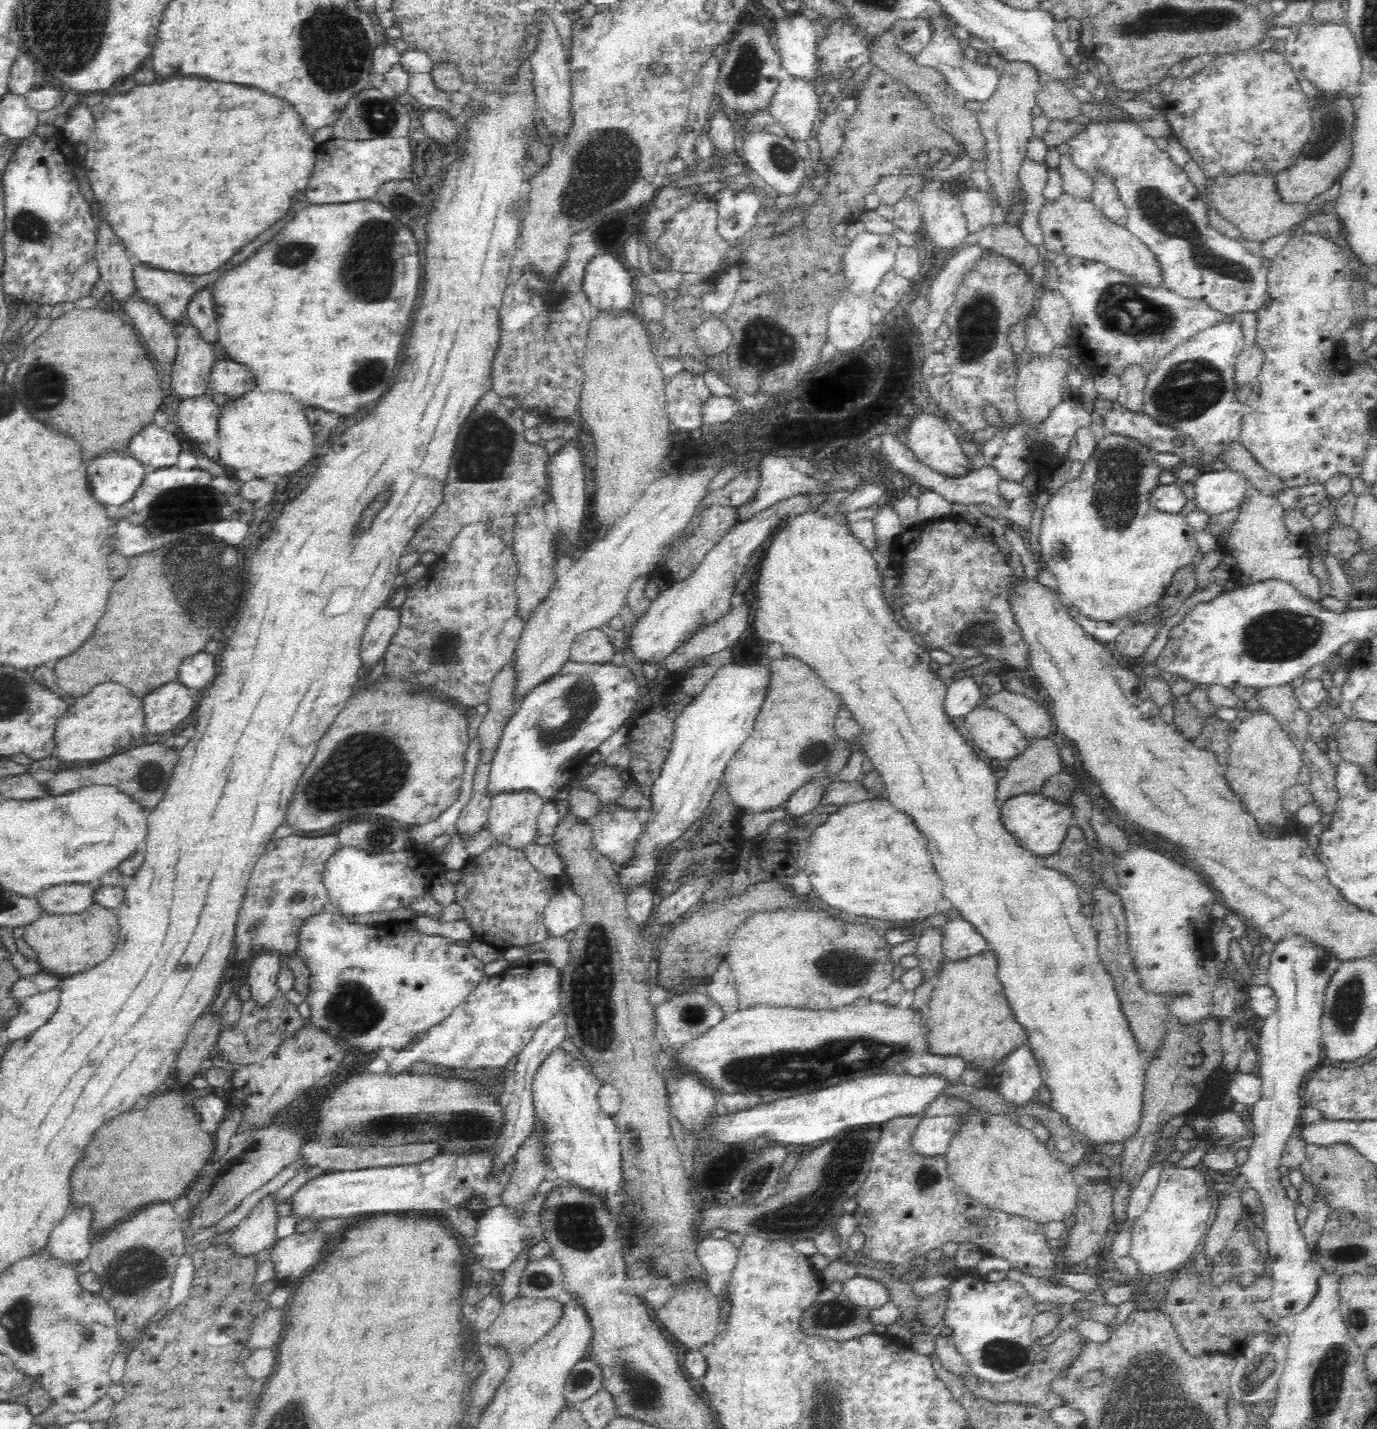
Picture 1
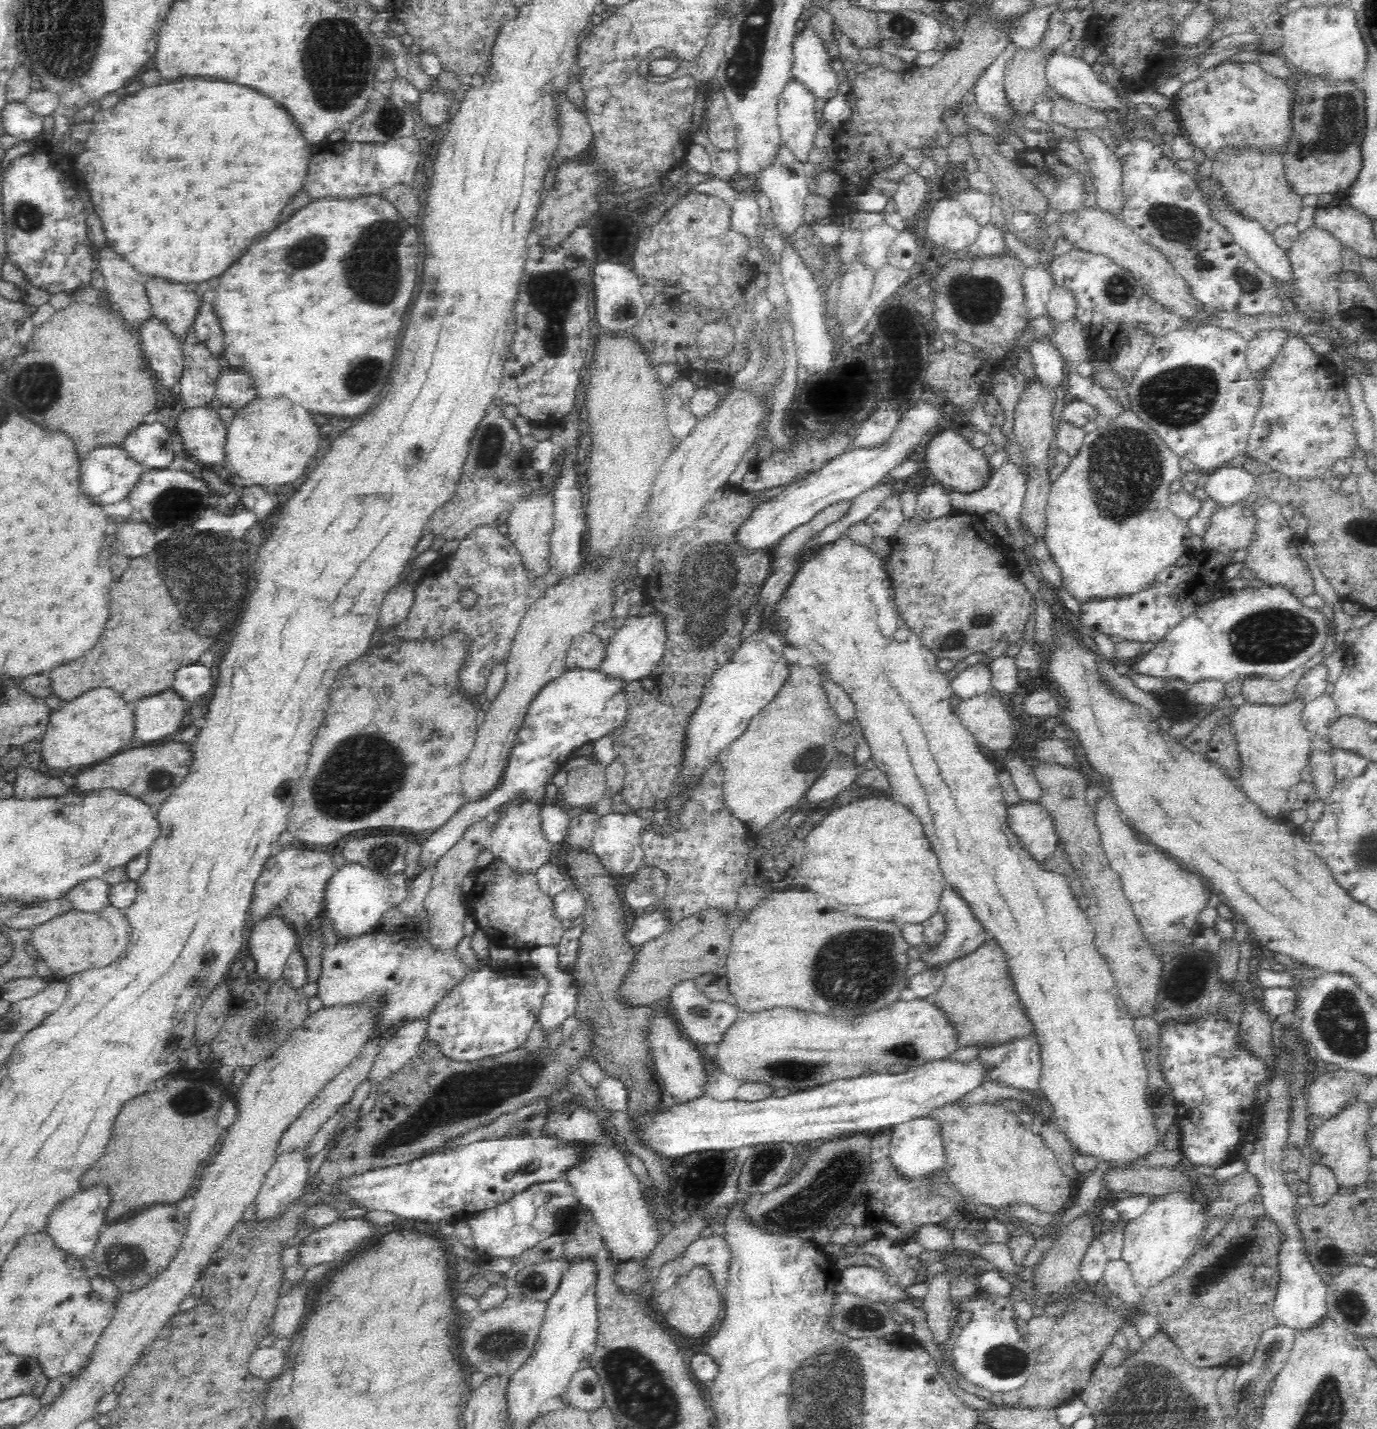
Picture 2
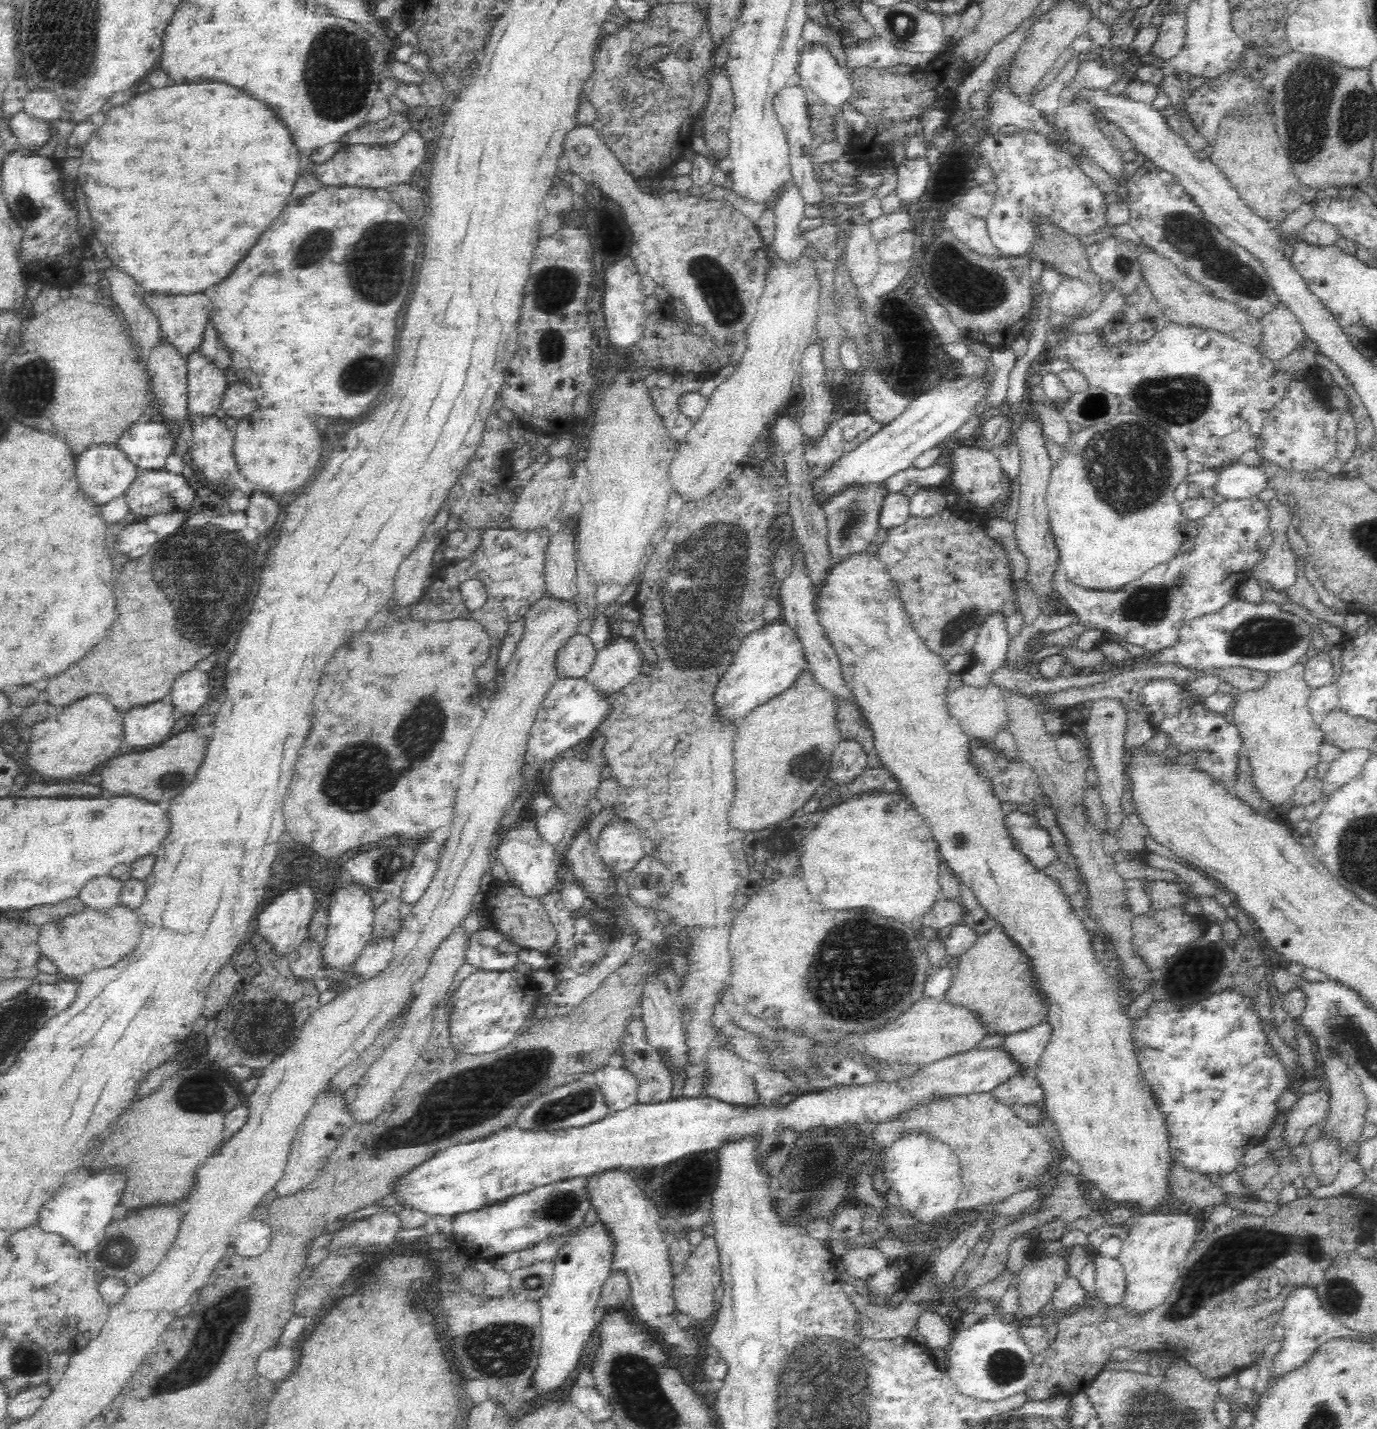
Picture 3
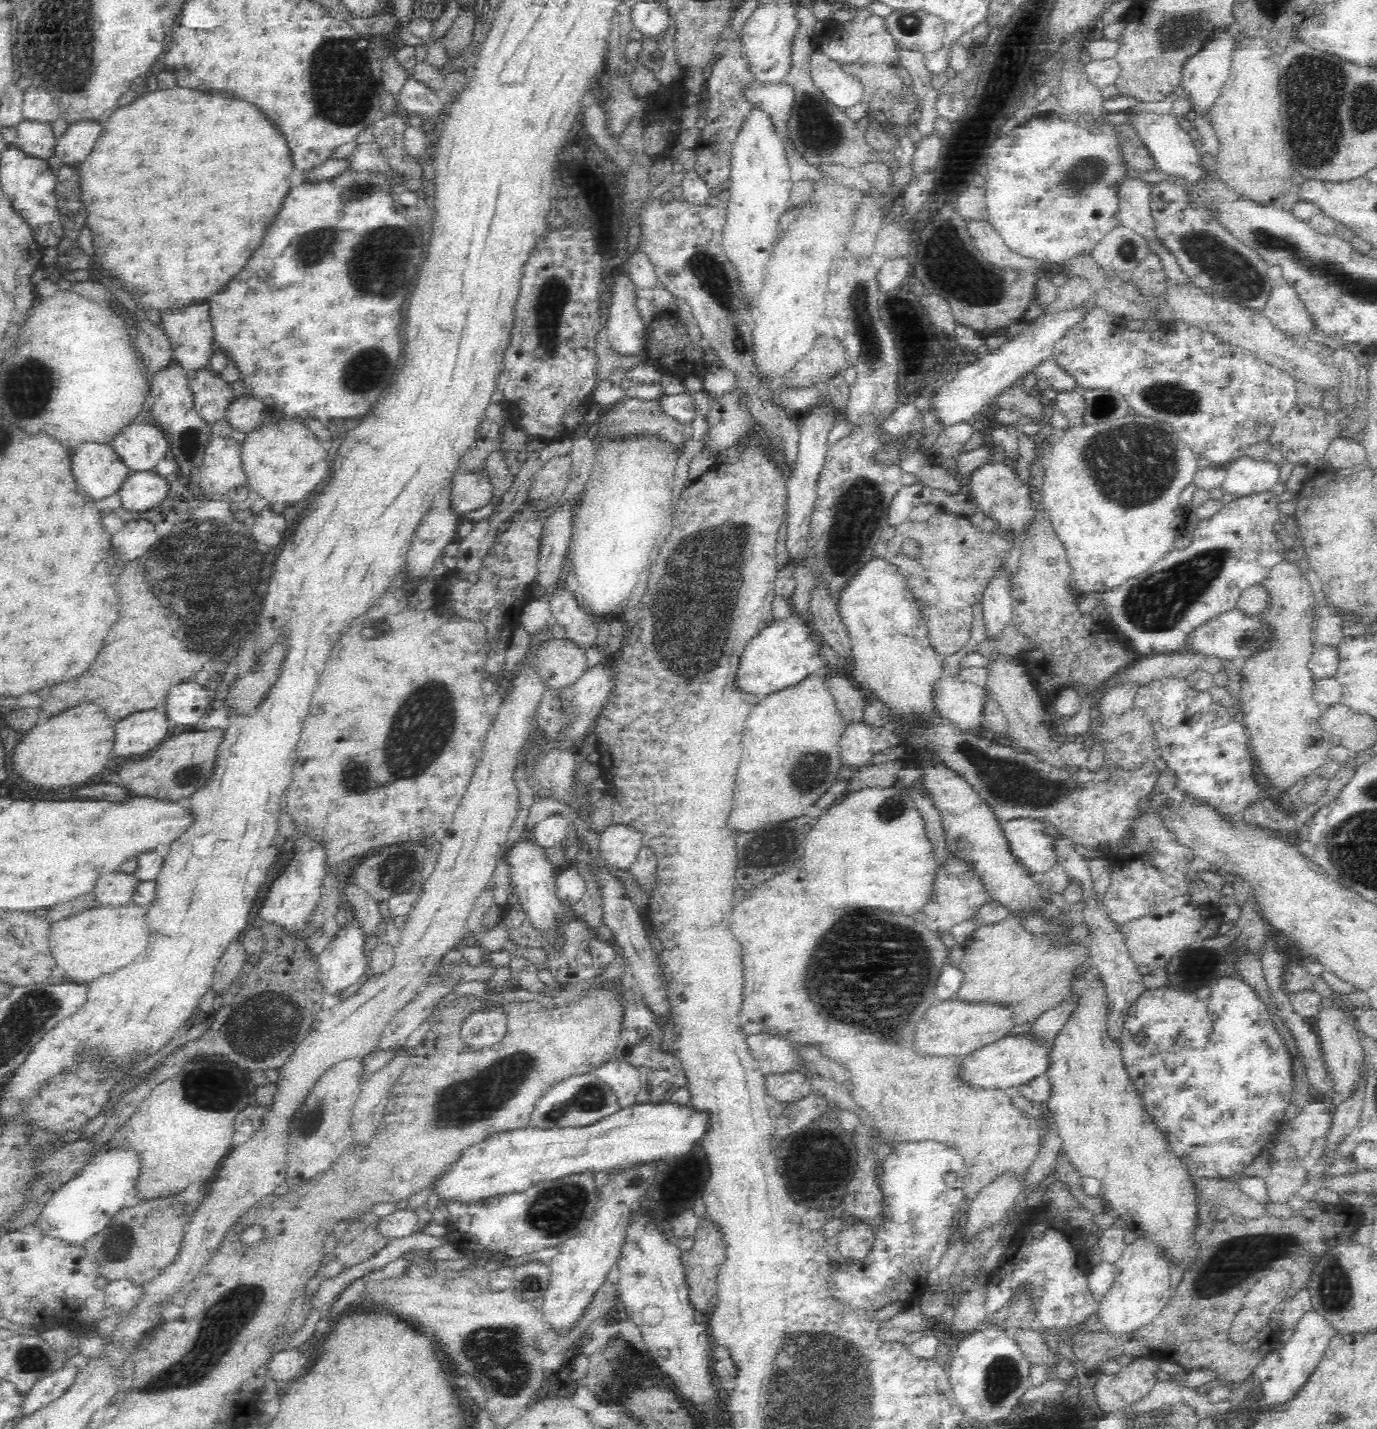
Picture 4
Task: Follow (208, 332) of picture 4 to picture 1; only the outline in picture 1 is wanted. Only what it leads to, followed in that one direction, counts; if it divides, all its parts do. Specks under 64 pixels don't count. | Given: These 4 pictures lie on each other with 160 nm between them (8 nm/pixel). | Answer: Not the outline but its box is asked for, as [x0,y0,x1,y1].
[134,264,224,325]

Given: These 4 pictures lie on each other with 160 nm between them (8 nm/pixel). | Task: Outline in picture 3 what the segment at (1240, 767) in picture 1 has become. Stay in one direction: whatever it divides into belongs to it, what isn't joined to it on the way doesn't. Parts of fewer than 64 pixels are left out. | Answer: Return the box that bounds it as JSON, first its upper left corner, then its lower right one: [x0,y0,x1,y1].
[1233,662,1325,806]

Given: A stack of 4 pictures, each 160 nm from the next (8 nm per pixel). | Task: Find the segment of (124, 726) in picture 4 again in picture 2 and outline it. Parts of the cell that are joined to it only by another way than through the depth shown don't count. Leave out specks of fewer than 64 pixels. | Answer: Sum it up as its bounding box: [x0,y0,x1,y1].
[134,689,187,744]

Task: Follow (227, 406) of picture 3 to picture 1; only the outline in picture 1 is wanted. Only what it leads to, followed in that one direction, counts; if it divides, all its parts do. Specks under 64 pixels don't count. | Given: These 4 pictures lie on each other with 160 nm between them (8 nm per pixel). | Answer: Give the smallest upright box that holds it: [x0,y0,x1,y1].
[209,358,254,400]

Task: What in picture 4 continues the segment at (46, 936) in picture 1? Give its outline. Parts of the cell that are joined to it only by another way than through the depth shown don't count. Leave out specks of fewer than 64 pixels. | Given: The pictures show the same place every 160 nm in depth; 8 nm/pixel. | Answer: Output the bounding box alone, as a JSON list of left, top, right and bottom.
[49,902,150,984]

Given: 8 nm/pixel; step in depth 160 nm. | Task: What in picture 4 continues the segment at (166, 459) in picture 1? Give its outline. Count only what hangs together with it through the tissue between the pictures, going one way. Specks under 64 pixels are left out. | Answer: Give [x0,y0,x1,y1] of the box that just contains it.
[110,422,170,473]

